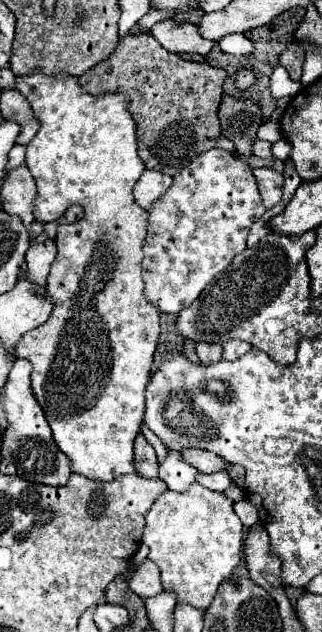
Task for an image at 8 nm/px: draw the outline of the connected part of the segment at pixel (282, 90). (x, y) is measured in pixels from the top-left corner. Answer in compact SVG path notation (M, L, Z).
M275 66L271 74L271 94L273 98L293 98L295 94L301 92L301 82L295 82L289 78L287 70L283 66Z

